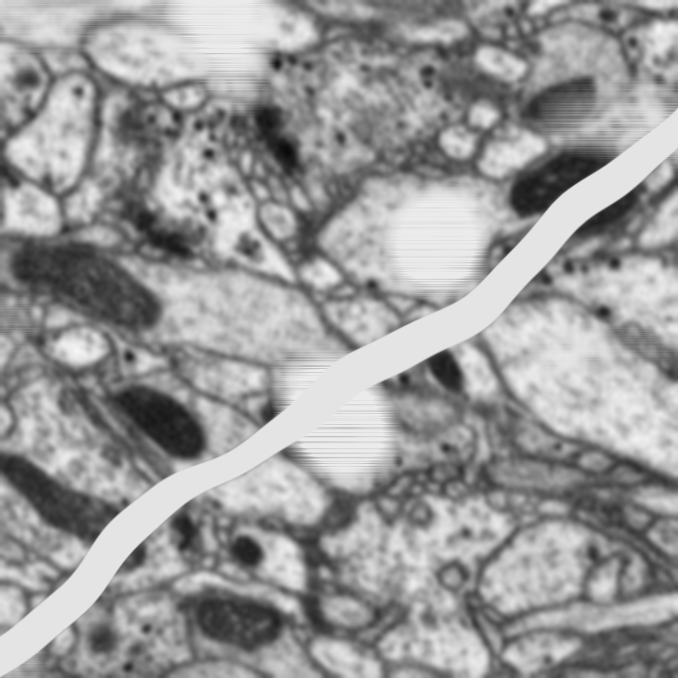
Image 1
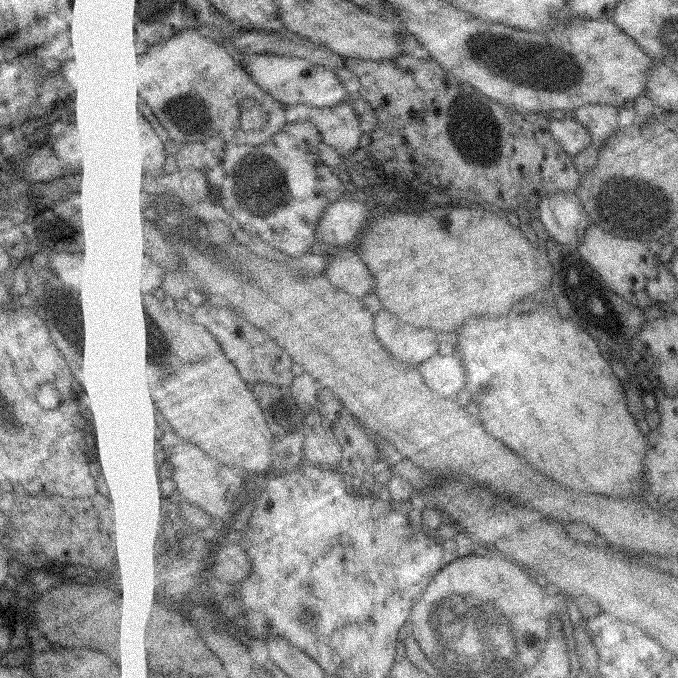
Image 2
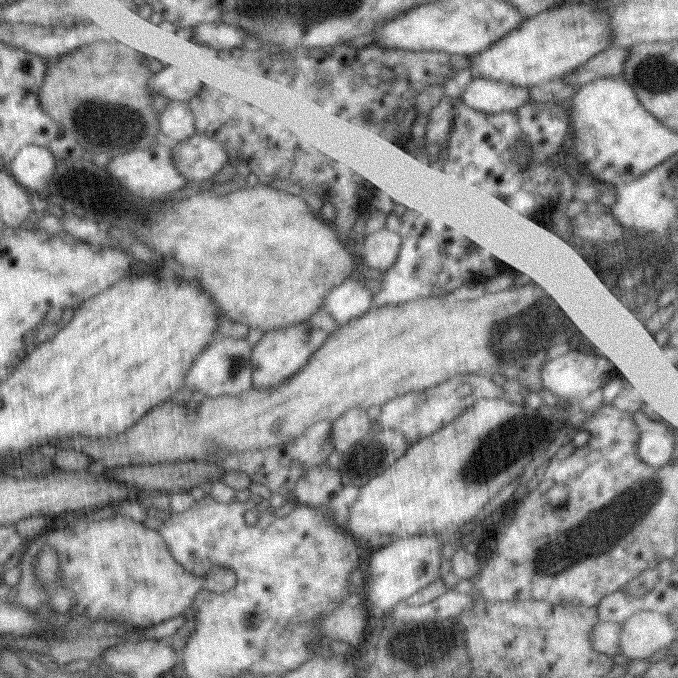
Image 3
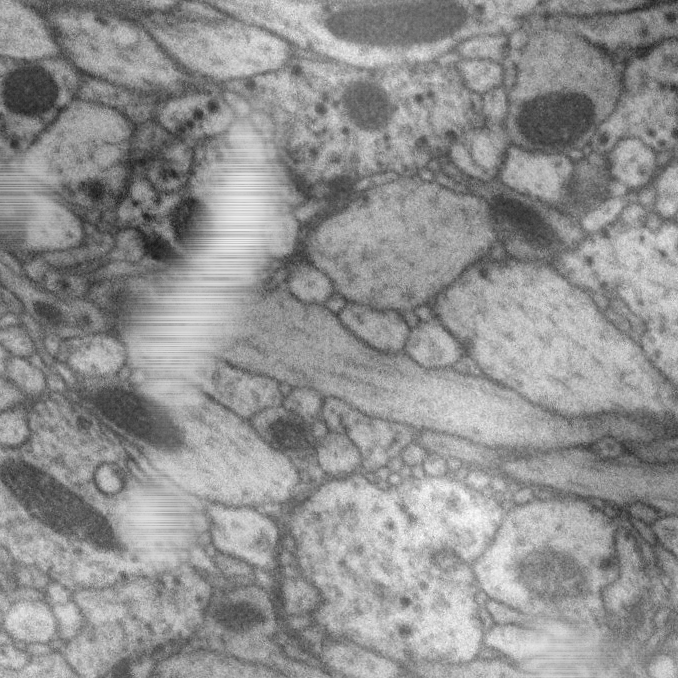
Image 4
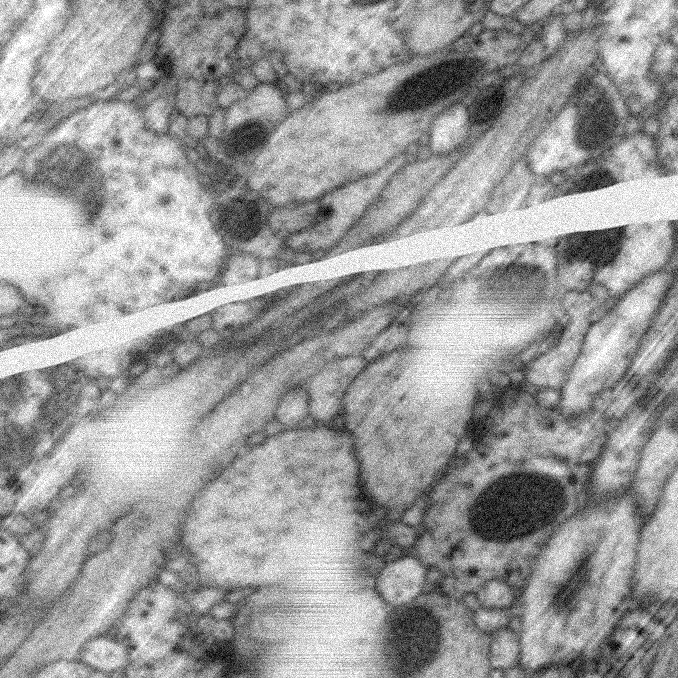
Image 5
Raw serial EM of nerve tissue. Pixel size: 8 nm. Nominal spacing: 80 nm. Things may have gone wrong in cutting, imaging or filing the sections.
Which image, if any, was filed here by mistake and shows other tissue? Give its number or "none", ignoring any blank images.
none

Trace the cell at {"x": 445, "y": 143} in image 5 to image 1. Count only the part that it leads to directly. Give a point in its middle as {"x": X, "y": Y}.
{"x": 81, "y": 347}

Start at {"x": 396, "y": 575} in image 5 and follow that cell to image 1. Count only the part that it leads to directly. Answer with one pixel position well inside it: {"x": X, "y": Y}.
{"x": 460, "y": 143}

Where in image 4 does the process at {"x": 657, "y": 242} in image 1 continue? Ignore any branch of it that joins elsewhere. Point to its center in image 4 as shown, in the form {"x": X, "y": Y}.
{"x": 676, "y": 181}

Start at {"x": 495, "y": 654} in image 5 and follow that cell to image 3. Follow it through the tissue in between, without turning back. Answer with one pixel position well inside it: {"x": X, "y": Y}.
{"x": 218, "y": 36}

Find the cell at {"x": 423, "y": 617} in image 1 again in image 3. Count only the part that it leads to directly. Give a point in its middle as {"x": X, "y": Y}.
{"x": 289, "y": 569}

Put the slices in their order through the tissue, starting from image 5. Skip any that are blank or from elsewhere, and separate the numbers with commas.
5, 2, 4, 3, 1

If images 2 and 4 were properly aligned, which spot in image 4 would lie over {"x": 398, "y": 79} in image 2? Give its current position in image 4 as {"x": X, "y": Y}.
{"x": 281, "y": 84}

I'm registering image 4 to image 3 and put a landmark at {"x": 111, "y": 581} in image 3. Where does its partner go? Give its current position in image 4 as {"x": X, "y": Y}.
{"x": 555, "y": 565}

